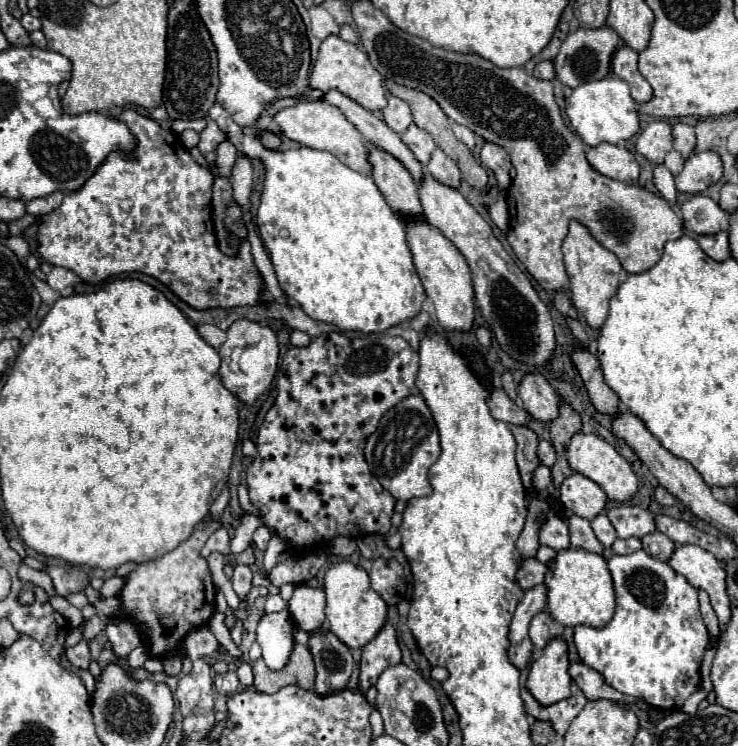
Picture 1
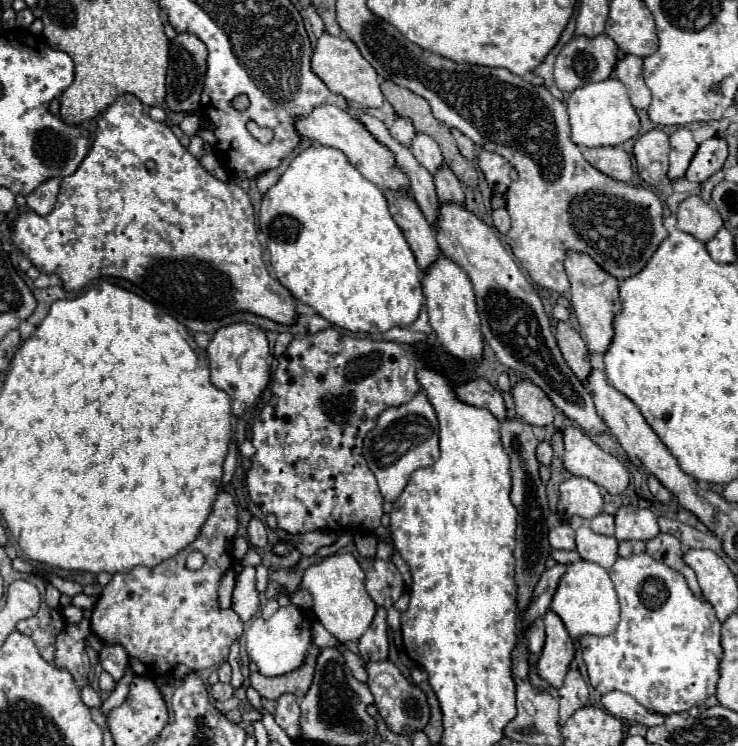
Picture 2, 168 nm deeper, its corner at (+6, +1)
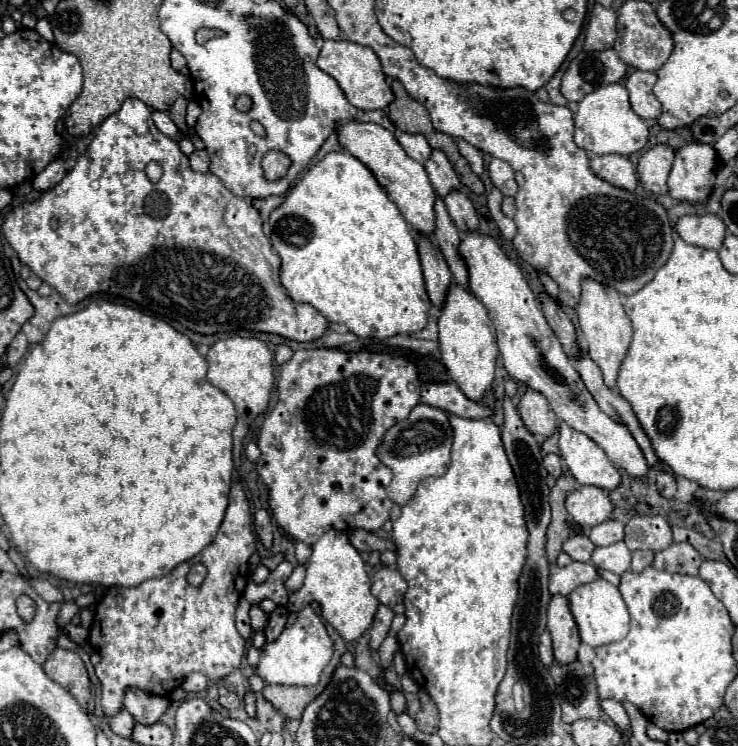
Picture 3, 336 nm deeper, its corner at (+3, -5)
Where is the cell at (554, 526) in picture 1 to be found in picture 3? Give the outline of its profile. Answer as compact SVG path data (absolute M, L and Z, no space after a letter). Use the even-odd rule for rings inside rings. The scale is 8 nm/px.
M582 534L568 538L568 540L564 542L564 546L562 546L562 550L564 550L566 554L570 554L572 560L578 560L578 562L588 562L594 548L596 548L596 546L590 542L590 538L588 538L588 536L582 536Z

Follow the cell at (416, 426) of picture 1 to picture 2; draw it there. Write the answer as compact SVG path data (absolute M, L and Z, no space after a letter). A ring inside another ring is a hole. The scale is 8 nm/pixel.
M417 392L413 400L401 406L381 412L377 426L365 436L363 456L379 482L379 490L385 500L393 502L405 490L411 474L417 468L431 466L439 458L439 426L435 410L423 392Z

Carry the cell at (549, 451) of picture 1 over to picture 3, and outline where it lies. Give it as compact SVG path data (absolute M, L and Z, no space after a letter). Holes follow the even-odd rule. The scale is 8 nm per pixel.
M546 454L544 456L544 468L554 476L554 478L560 478L564 466L562 466L562 460L558 454Z

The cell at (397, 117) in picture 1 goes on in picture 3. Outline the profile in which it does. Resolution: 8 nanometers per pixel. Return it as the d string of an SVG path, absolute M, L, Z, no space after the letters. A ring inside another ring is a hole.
M402 134L398 138L398 142L406 150L406 154L410 158L414 158L416 162L420 162L420 164L424 164L432 154L432 148L430 148L430 144L426 142L426 138L422 134Z

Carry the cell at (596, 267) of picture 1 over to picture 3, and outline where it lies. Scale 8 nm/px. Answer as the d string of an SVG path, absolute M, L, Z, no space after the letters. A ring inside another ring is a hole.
M586 278L586 280L582 280L582 296L580 296L580 304L578 304L576 312L578 312L582 336L588 344L588 354L600 366L600 370L604 374L604 384L608 388L614 388L618 368L620 368L620 364L628 352L630 340L632 340L632 324L624 312L622 296L614 288Z

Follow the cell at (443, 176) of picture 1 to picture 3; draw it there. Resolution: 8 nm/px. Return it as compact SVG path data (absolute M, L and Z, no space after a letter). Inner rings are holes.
M450 192L444 198L444 204L448 208L448 214L452 216L454 224L458 226L458 230L462 234L466 232L476 232L478 230L478 216L476 210L472 206L472 202L468 200L468 196L464 192Z

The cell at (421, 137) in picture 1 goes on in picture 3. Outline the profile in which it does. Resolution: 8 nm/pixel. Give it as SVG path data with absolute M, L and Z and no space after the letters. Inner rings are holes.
M434 150L432 156L428 158L428 162L424 164L424 168L426 168L426 172L434 184L434 190L438 192L440 198L444 198L452 190L460 188L460 180L442 150Z

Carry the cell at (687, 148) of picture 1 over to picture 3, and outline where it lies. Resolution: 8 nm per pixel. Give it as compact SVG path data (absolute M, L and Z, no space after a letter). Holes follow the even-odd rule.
M692 142L676 150L676 160L668 176L670 196L676 200L704 204L714 188L722 162L708 144Z

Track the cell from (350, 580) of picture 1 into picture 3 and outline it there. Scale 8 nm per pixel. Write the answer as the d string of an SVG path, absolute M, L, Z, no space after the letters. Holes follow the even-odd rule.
M330 530L312 546L312 556L306 564L304 586L290 594L288 610L298 612L304 608L304 604L318 602L324 620L350 644L352 640L360 638L374 620L378 600L372 596L370 586L372 582L364 570L364 560L360 552L350 544L348 532Z

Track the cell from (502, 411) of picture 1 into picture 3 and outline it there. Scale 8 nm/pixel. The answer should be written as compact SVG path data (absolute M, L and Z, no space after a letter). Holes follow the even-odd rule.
M454 382L424 384L422 392L420 392L420 400L424 404L442 408L442 410L462 416L462 418L488 418L492 414L492 410L488 406L468 400Z

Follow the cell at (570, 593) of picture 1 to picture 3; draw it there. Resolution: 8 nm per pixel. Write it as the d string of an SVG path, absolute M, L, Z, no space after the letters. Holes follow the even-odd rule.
M598 578L594 582L578 586L568 598L570 598L570 608L572 608L572 614L576 618L580 638L584 644L596 648L596 646L618 642L628 634L630 614L628 614L626 602L622 600L622 596L614 584L606 582L604 578Z

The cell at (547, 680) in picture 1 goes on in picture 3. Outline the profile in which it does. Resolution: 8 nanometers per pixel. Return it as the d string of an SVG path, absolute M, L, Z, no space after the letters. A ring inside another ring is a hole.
M554 594L548 604L548 630L554 642L554 658L560 664L568 664L576 660L576 652L580 646L580 634L570 610L568 596Z

